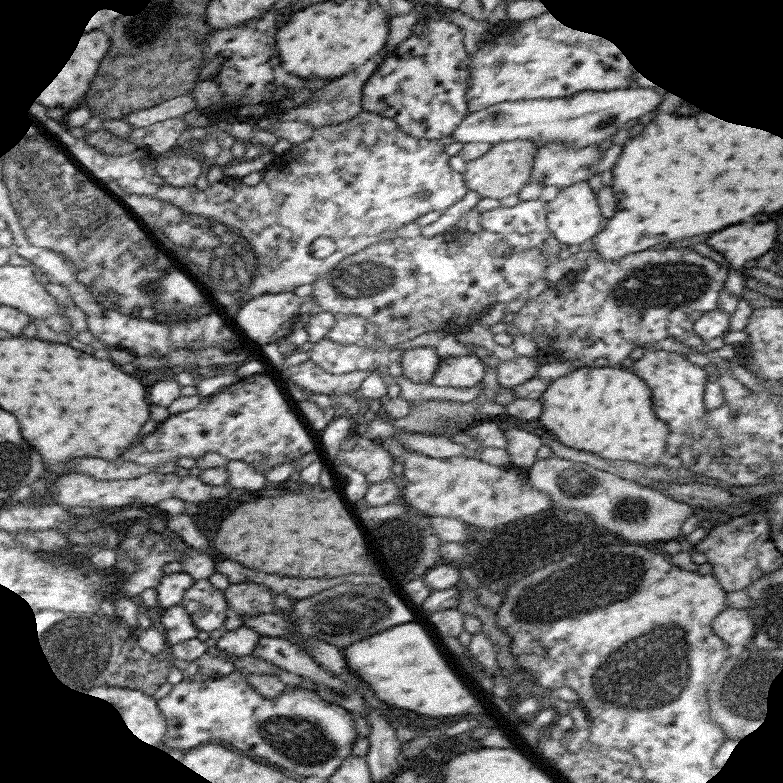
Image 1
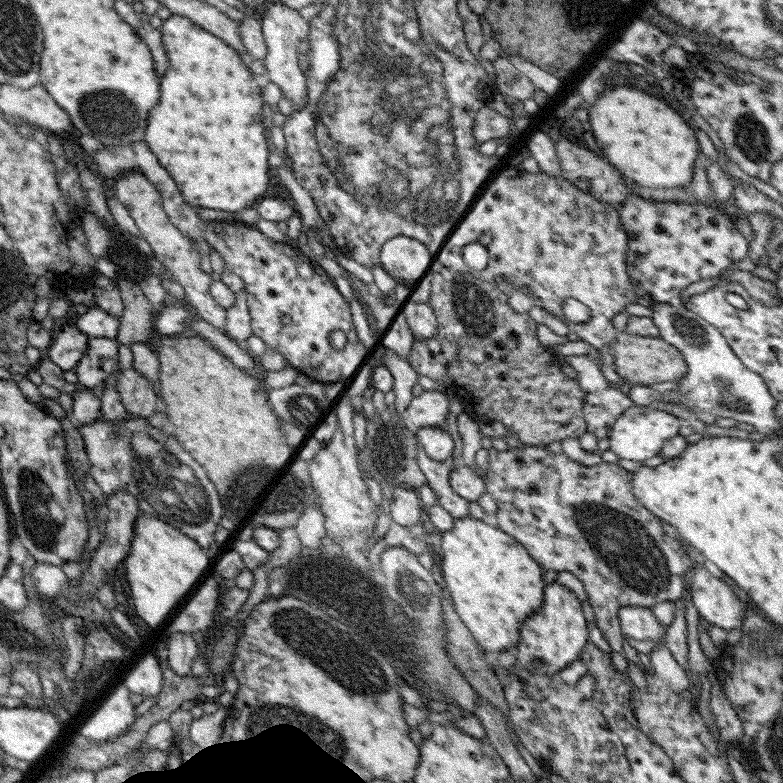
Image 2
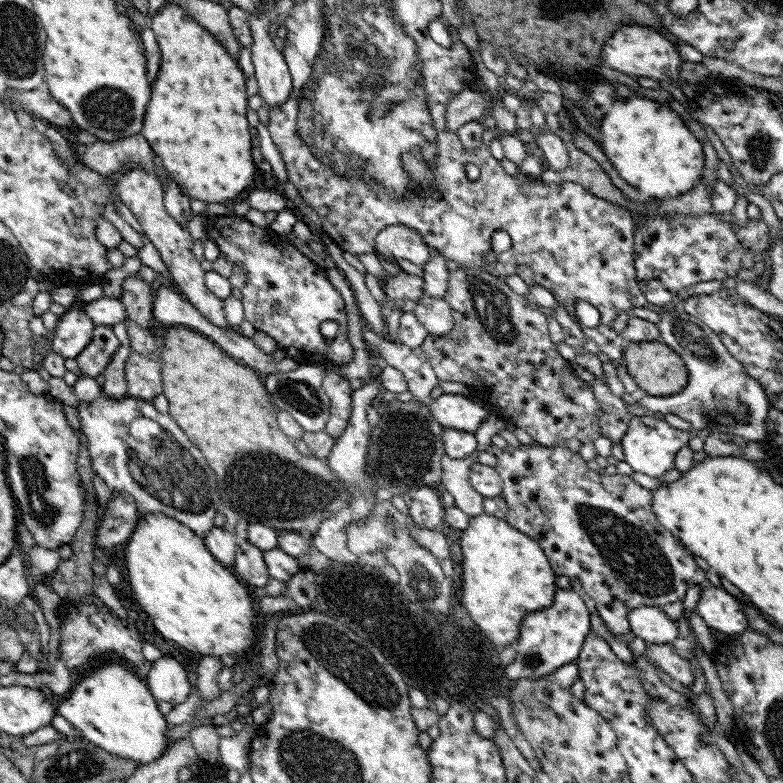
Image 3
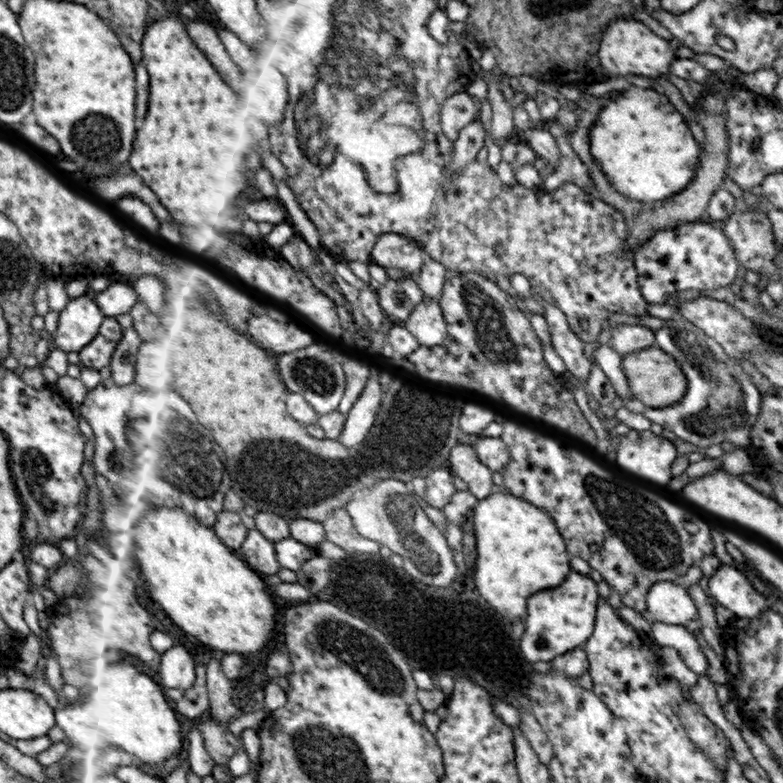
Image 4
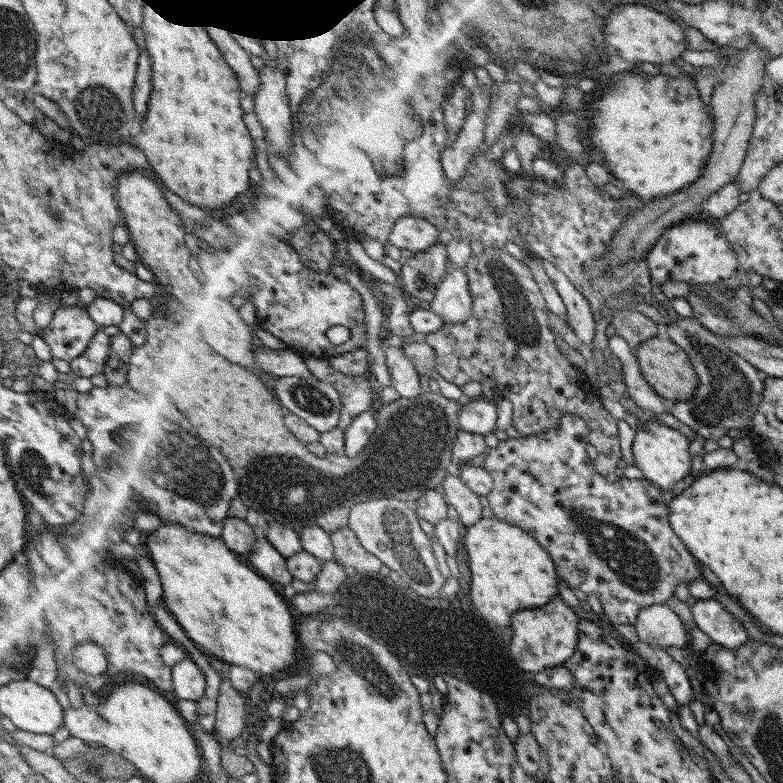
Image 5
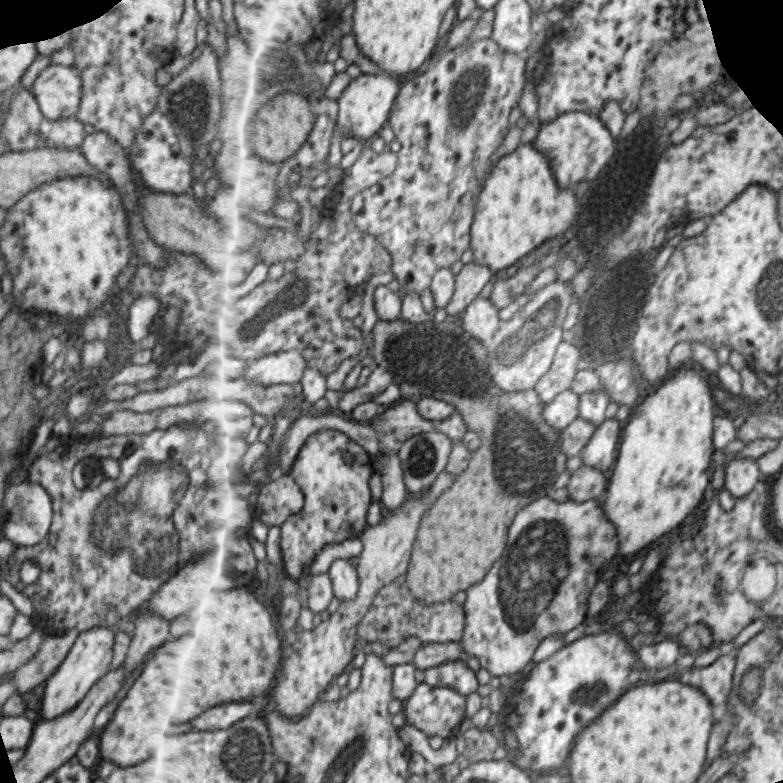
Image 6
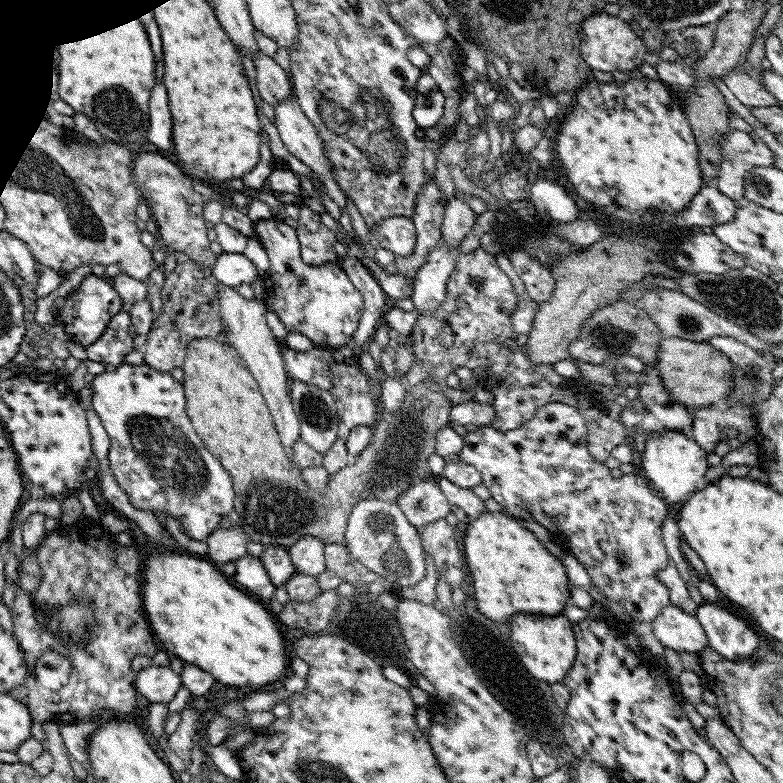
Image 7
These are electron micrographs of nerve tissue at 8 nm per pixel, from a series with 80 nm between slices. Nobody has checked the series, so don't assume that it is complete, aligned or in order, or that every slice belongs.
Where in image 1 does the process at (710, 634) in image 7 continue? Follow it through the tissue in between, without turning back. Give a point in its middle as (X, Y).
(743, 242)

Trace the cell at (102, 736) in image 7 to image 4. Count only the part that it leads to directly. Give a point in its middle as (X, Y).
(120, 705)

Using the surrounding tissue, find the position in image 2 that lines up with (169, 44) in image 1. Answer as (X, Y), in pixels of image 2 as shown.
(589, 35)

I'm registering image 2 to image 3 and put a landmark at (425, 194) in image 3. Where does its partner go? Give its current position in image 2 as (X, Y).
(436, 208)

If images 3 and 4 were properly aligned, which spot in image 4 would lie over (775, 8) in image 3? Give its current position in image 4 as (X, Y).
(775, 5)

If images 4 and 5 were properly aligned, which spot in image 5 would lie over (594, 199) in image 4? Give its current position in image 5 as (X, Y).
(605, 186)

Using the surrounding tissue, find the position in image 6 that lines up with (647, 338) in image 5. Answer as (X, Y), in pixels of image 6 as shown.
(260, 161)

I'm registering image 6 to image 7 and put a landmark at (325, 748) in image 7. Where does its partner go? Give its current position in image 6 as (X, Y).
(747, 292)

